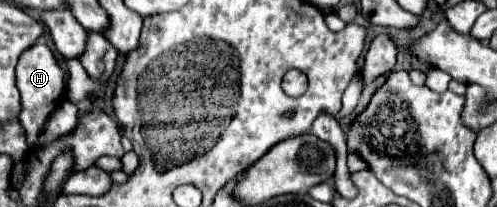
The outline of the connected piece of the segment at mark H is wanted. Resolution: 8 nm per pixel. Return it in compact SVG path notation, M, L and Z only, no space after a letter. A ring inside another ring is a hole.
M37 43L31 49L27 49L17 63L17 89L21 91L21 127L25 129L27 147L39 147L39 133L43 129L43 123L57 107L59 99L63 99L65 93L65 71L53 57L51 49L45 43Z

